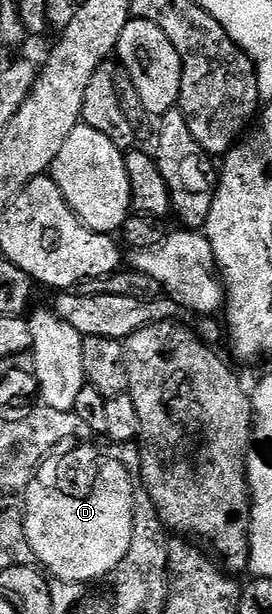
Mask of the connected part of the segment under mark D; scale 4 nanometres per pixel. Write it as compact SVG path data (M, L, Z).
M72 445L57 446L34 471L24 505L24 535L33 559L53 579L69 584L91 584L107 576L126 556L132 539L138 490L132 487L133 475L121 459L109 458L103 449Z

